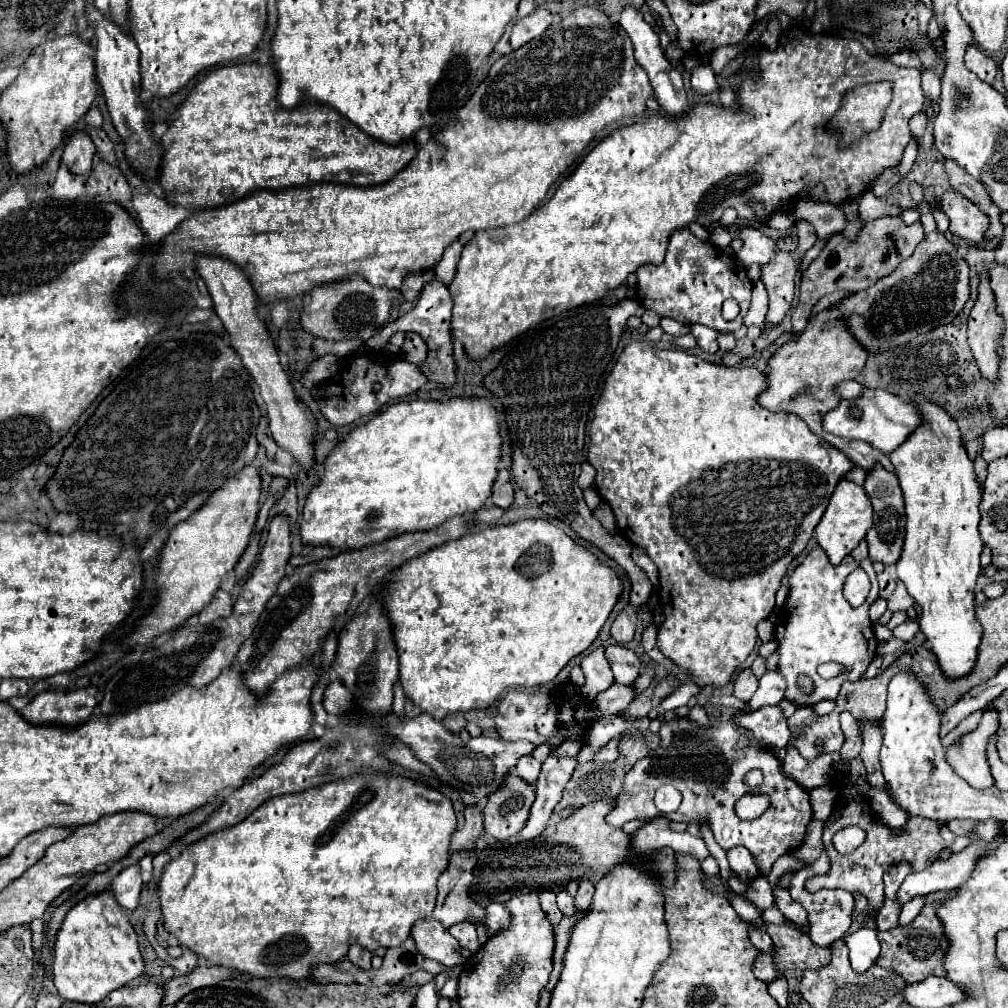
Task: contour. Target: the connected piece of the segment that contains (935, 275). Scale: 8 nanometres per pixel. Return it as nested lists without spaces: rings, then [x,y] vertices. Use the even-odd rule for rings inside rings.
[[[921,205],[921,223],[925,229],[925,239],[917,251],[899,263],[899,267],[879,279],[873,287],[853,293],[833,307],[841,311],[847,331],[867,353],[883,353],[893,347],[905,345],[917,335],[951,323],[965,301],[969,299],[969,265],[957,255],[955,245],[937,231],[931,211]]]

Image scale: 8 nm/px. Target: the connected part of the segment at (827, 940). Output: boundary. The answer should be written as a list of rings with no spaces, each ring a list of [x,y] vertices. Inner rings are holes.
[[[824,851],[821,857],[815,861],[809,867],[805,867],[791,879],[791,897],[795,901],[799,901],[807,913],[809,913],[809,923],[811,923],[811,931],[809,931],[809,937],[813,939],[813,943],[817,947],[829,947],[833,941],[837,939],[843,939],[847,929],[851,927],[851,911],[853,911],[853,895],[849,891],[817,891],[817,893],[807,893],[803,889],[803,881],[814,874],[825,873],[830,869],[830,859],[827,853]]]

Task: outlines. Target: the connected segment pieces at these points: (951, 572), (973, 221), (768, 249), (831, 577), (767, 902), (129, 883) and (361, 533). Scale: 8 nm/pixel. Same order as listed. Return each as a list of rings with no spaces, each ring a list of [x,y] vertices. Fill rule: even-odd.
[[[921,393],[913,395],[913,405],[921,413],[921,427],[889,455],[903,489],[907,519],[897,577],[921,609],[919,627],[937,655],[943,673],[947,677],[961,677],[973,669],[981,641],[981,625],[973,615],[973,587],[983,551],[977,531],[981,485],[955,419]]]
[[[947,189],[941,195],[941,211],[949,217],[949,231],[953,235],[981,243],[983,233],[989,225],[989,217],[981,213],[969,199],[965,199],[955,189]]]
[[[749,225],[741,227],[739,239],[743,241],[743,247],[737,251],[737,259],[743,265],[769,263],[769,259],[773,257],[773,251],[777,251],[775,241],[769,239],[767,235],[763,235],[757,227],[749,227]]]
[[[813,547],[811,553],[805,557],[801,565],[793,569],[789,575],[789,597],[785,605],[781,607],[779,619],[775,623],[775,639],[779,643],[779,671],[787,679],[787,691],[785,699],[795,701],[797,705],[815,705],[821,699],[835,699],[839,693],[839,687],[843,681],[859,681],[863,673],[867,671],[869,663],[877,655],[877,639],[869,621],[869,605],[879,597],[877,577],[873,571],[873,561],[863,559],[861,563],[853,561],[851,555],[847,555],[839,565],[829,563],[825,551],[821,547]],[[863,567],[865,573],[871,579],[871,591],[869,597],[861,607],[851,607],[843,597],[843,583],[845,577],[855,569]],[[837,661],[845,665],[849,671],[847,675],[839,675],[835,679],[821,679],[817,677],[817,665]],[[807,675],[813,681],[813,693],[805,693],[799,687],[799,677]]]
[[[753,881],[747,887],[747,899],[754,901],[757,908],[770,908],[775,905],[775,885],[769,881]]]
[[[131,865],[127,869],[123,869],[113,883],[109,885],[109,889],[113,891],[117,903],[127,909],[129,913],[135,911],[135,907],[139,905],[139,891],[141,891],[143,879],[141,879],[141,869],[139,865]]]
[[[455,397],[447,403],[439,403],[439,401],[423,401],[423,399],[415,399],[415,401],[401,401],[401,403],[393,403],[389,405],[385,411],[377,413],[373,419],[369,419],[365,425],[359,425],[355,429],[351,429],[339,443],[337,447],[325,457],[323,463],[323,475],[321,479],[311,487],[307,499],[305,499],[305,507],[301,513],[301,527],[299,527],[299,535],[301,541],[305,545],[313,545],[313,547],[333,547],[333,549],[347,549],[347,551],[355,551],[361,547],[371,547],[373,543],[381,543],[385,539],[403,535],[403,533],[413,533],[413,531],[429,531],[433,527],[439,527],[441,523],[449,521],[455,515],[463,515],[463,513],[475,513],[491,495],[491,485],[497,477],[497,463],[499,463],[499,447],[501,447],[501,437],[499,437],[499,423],[497,423],[497,411],[493,405],[489,405],[487,401],[465,401],[461,397]]]

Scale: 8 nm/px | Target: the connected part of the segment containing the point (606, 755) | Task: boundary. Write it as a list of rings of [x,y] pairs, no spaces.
[[[611,739],[597,755],[595,755],[597,761],[615,761],[617,759],[617,739]]]

